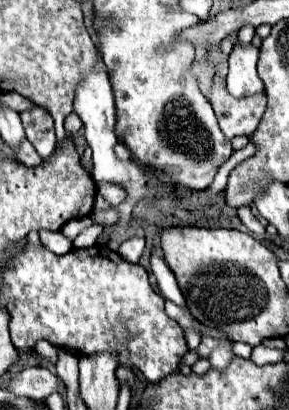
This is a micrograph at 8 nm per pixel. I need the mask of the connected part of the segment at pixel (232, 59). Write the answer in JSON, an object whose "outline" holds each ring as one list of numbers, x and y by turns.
{"outline":[[235,44,229,54,229,74,227,74,227,90,235,98,251,96,263,90,263,82,257,76,257,56,259,48,253,44]]}

